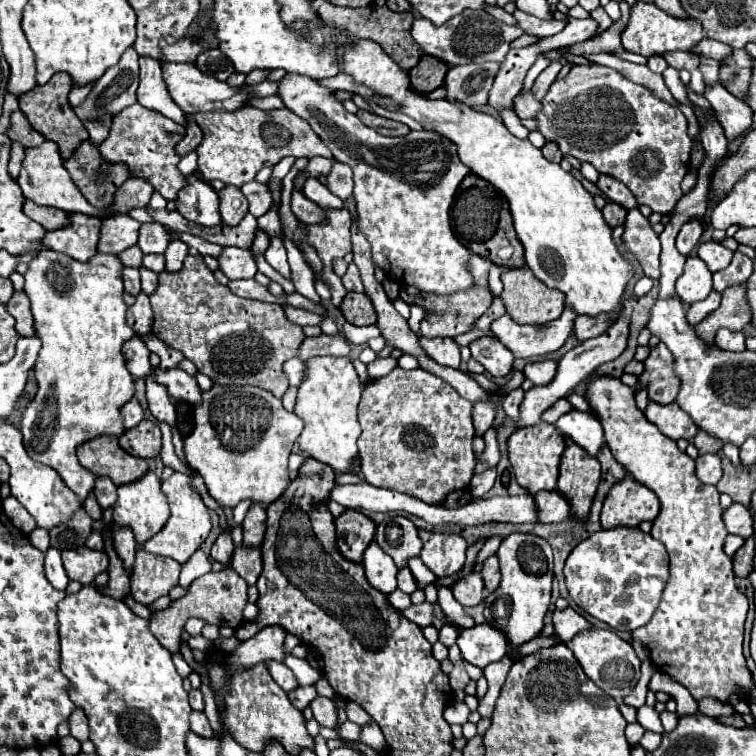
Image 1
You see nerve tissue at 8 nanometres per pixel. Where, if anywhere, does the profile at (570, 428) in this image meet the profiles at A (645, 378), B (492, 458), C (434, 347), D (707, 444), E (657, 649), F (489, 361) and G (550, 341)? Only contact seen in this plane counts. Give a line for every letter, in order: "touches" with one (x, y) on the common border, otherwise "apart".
A: apart
B: apart
C: apart
D: apart
E: touches (601, 425)
F: apart
G: apart

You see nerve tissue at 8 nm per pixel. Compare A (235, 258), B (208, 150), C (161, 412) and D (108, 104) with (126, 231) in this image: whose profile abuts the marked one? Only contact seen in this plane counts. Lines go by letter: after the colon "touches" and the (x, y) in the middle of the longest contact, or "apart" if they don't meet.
A: apart
B: apart
C: apart
D: apart

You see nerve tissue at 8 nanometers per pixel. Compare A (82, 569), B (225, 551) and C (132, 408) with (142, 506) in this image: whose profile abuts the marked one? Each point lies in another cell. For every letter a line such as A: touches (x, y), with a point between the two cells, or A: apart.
A: apart
B: apart
C: apart

